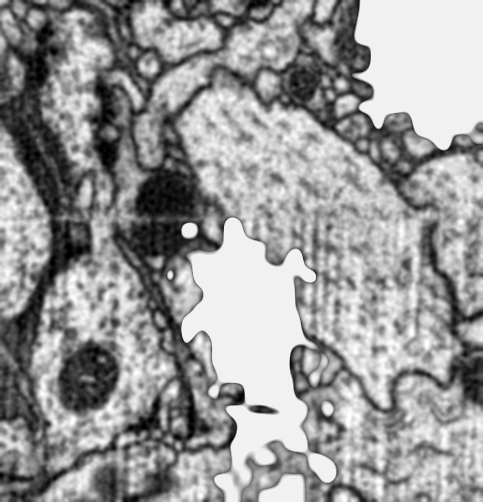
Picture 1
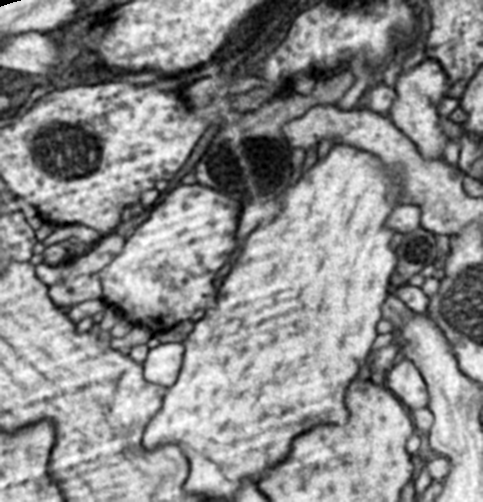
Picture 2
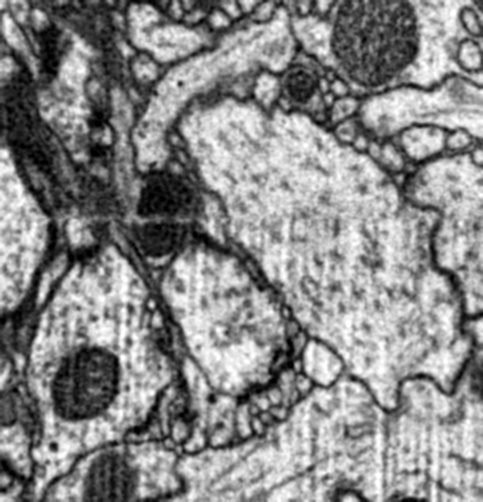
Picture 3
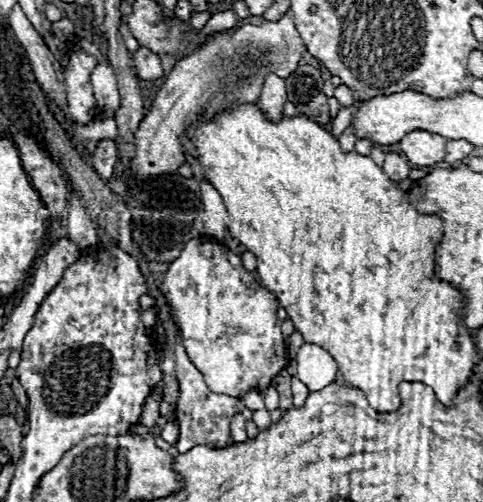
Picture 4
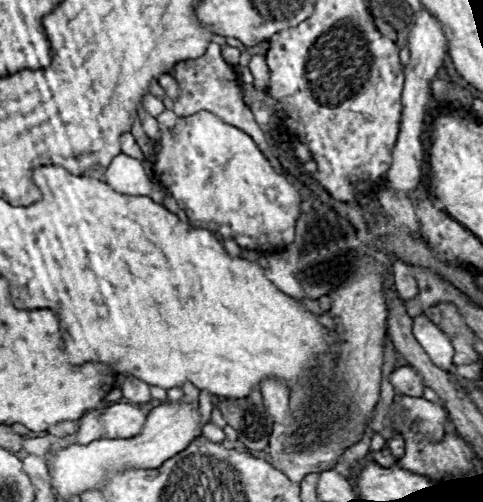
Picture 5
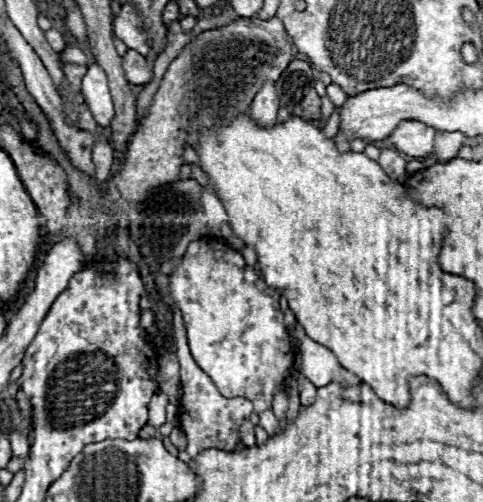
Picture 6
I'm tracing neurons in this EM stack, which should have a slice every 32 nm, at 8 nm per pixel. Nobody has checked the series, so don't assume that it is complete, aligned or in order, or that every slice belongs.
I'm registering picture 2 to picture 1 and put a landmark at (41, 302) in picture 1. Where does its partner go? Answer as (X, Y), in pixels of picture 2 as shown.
(124, 80)

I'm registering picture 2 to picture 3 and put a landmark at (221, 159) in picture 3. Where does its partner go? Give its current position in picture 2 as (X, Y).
(321, 200)

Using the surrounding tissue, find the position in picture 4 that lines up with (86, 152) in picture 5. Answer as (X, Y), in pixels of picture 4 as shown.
(342, 405)

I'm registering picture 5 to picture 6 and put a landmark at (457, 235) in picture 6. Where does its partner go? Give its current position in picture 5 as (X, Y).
(48, 347)

